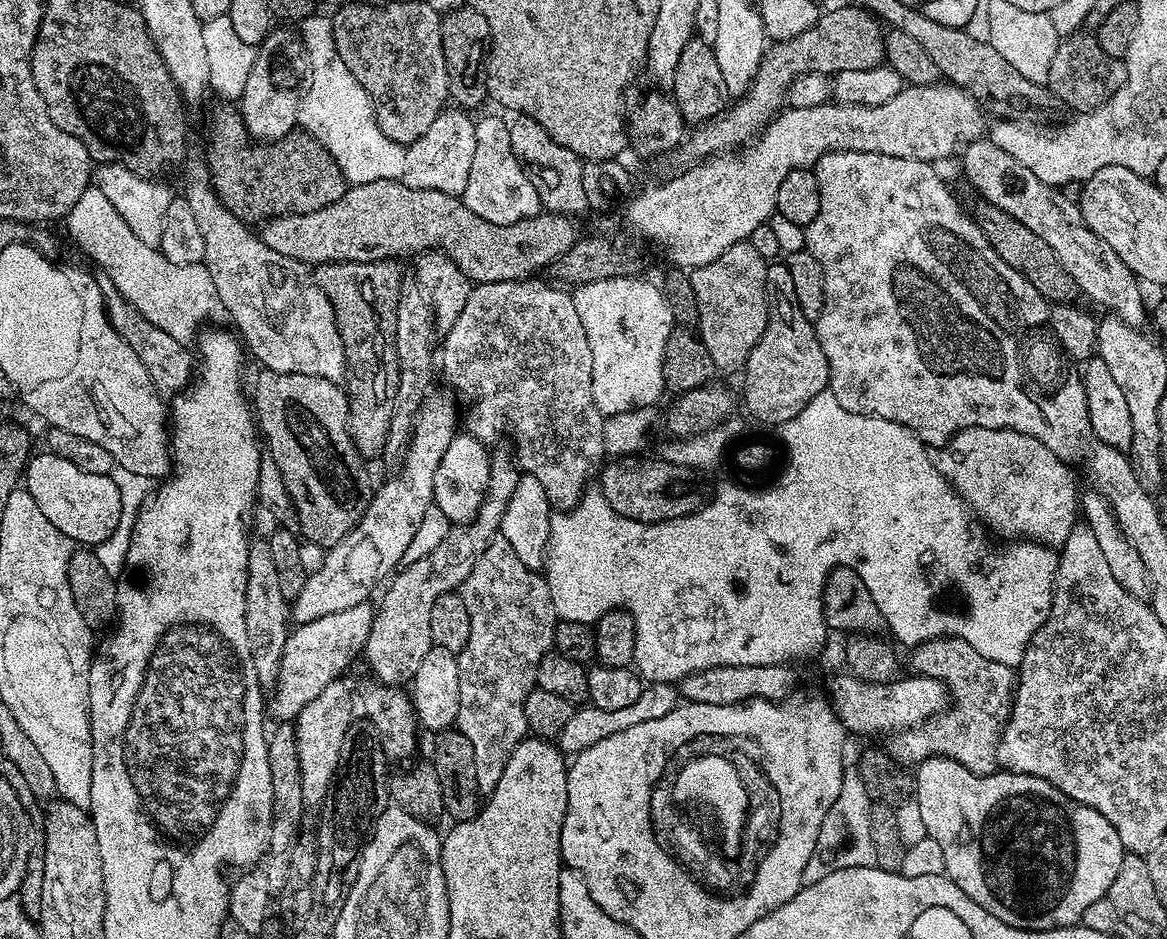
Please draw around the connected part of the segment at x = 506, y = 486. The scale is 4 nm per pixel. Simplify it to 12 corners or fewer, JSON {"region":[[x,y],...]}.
{"region":[[491,453],[478,514],[387,581],[363,655],[404,686],[434,647],[430,610],[500,536],[521,478]]}

